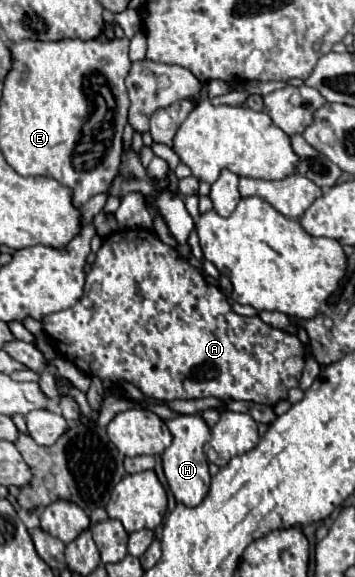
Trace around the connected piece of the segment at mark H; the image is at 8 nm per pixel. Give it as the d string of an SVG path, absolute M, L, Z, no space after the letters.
M180 415L172 421L166 421L166 425L174 435L172 445L162 453L162 465L169 490L174 493L178 503L186 507L196 507L202 503L210 489L208 459L204 455L204 445L210 441L210 429L198 415Z

